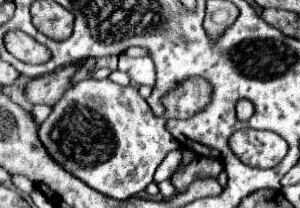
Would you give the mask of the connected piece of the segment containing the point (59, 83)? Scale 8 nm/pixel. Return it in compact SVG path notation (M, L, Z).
M85 61L81 63L75 63L71 67L65 67L65 69L59 69L59 71L53 71L49 75L43 75L43 77L37 77L37 79L31 79L31 83L27 85L25 93L29 95L29 99L37 105L37 103L47 103L47 105L55 105L59 101L59 97L65 95L65 89L69 85L73 85L73 75L79 71L79 67L83 65Z

